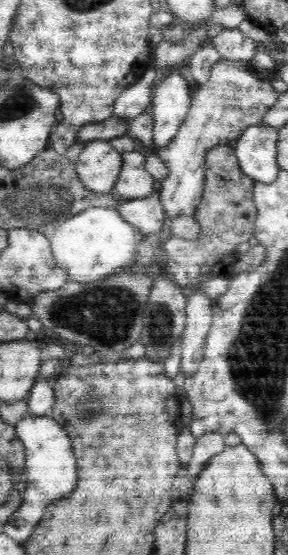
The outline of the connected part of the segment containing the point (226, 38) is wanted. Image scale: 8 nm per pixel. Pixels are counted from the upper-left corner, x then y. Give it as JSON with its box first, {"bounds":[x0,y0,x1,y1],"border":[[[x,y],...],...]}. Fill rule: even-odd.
{"bounds":[209,28,268,61],"border":[[[238,28],[224,30],[218,37],[212,37],[209,42],[219,51],[224,60],[251,61],[256,56],[256,50],[263,48],[268,50],[262,43],[254,42],[246,38]]]}

